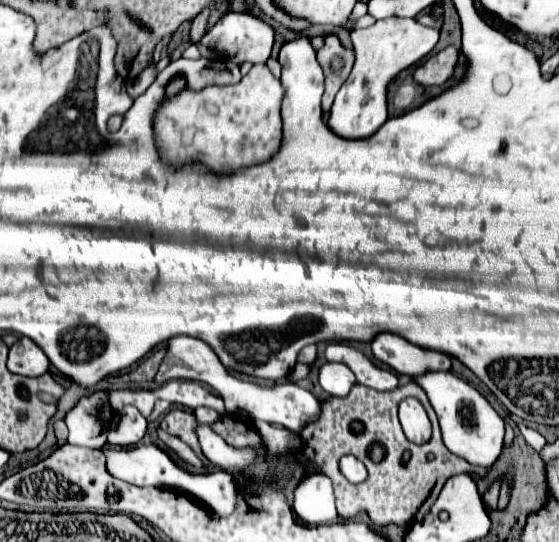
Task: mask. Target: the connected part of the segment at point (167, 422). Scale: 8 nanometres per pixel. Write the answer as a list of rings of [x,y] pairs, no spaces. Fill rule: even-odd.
[[[172,409],[172,411],[164,415],[160,427],[162,427],[164,431],[168,431],[170,435],[176,435],[176,437],[180,437],[182,441],[186,441],[186,443],[200,455],[200,459],[204,461],[206,469],[210,469],[210,471],[218,469],[218,465],[210,463],[210,461],[202,455],[202,451],[200,451],[200,445],[198,445],[196,433],[194,433],[194,431],[196,431],[196,419],[194,419],[192,411],[190,411],[190,413],[182,413],[182,409]],[[172,411],[178,411],[178,413],[172,413]]]

